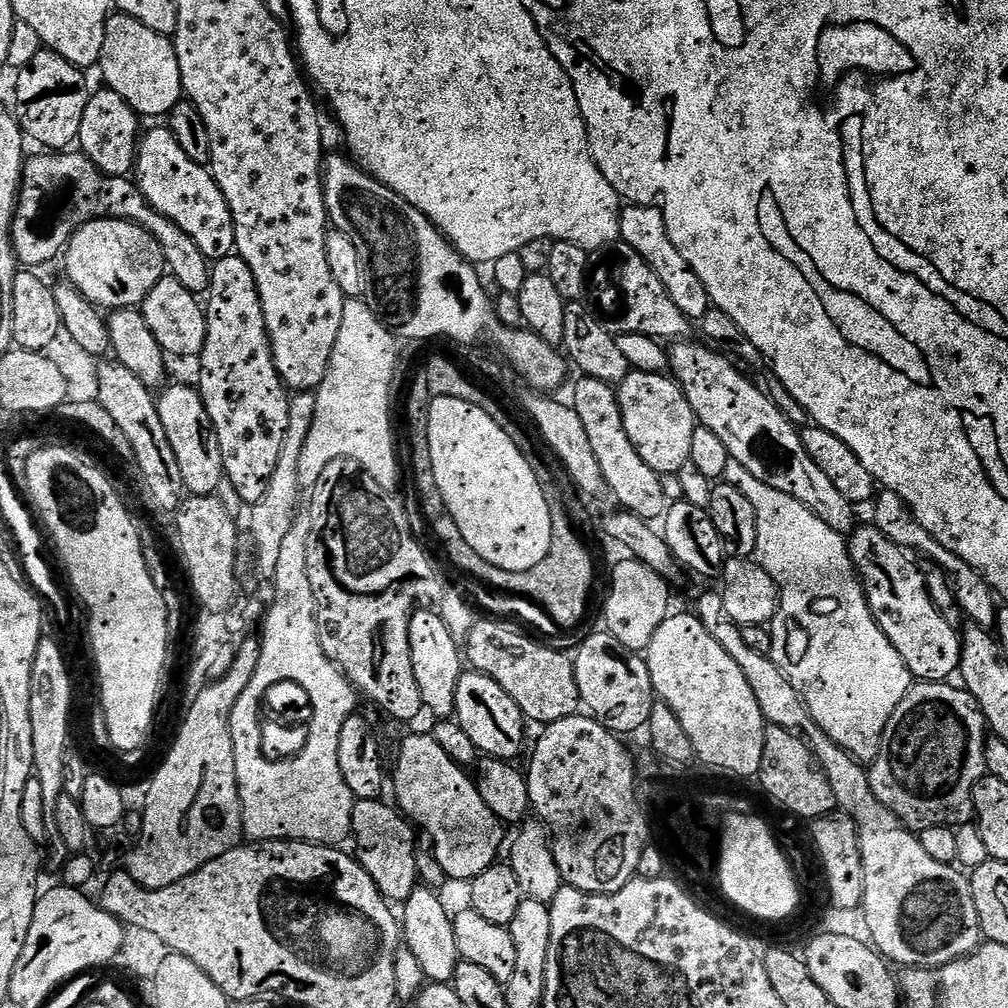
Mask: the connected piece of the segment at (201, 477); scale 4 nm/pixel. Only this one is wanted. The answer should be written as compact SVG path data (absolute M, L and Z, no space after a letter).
M172 384L164 393L159 393L158 403L162 422L174 442L178 453L178 464L182 466L182 478L189 493L193 495L211 495L216 487L225 483L222 446L216 423L204 405L204 398L195 387L188 384Z

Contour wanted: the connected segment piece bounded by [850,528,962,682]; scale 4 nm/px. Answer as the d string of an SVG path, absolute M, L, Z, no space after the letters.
M876 528L858 529L856 537L851 537L850 549L854 563L866 579L868 604L879 620L882 630L902 654L913 677L920 682L940 682L951 677L948 675L955 673L962 663L962 636L959 631L956 633L956 628L948 621L947 614L932 601L928 580L924 577L923 570L916 565L915 558L908 553L911 551L891 535L883 536Z

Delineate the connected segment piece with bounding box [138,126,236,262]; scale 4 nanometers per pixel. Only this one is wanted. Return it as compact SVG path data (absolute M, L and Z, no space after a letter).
M156 128L143 140L144 137L138 144L138 168L140 164L140 188L152 203L149 205L186 230L209 261L233 255L236 223L215 176L205 165L190 158L172 128Z

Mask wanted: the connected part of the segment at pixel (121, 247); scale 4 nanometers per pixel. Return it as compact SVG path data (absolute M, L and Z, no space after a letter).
M101 218L81 224L77 227L76 233L70 237L66 255L68 255L68 266L73 276L71 279L87 299L101 309L115 310L120 307L143 305L146 294L150 294L150 290L154 290L156 283L166 274L164 250L156 240L155 234L135 219L112 219Z

